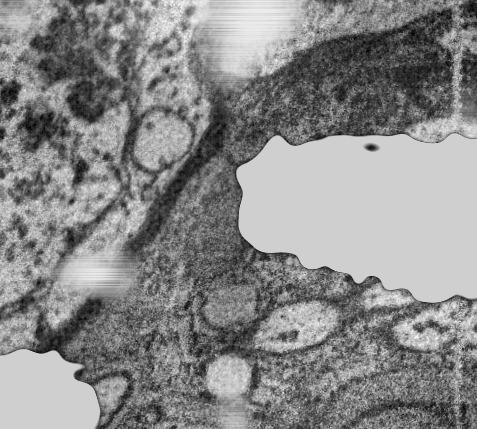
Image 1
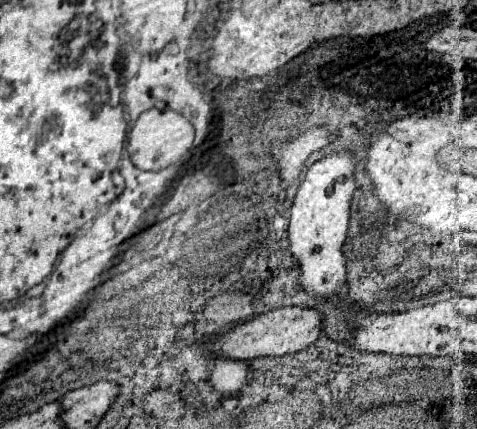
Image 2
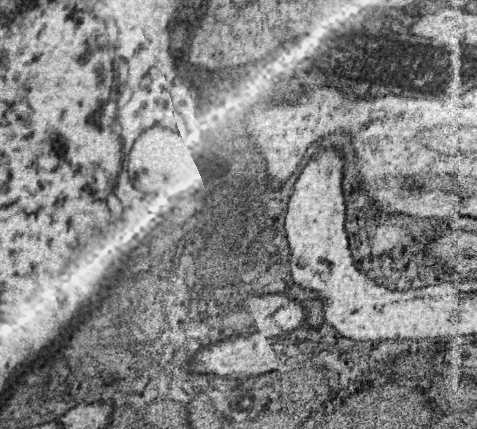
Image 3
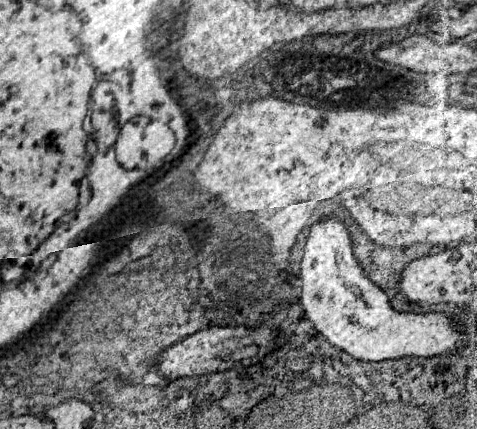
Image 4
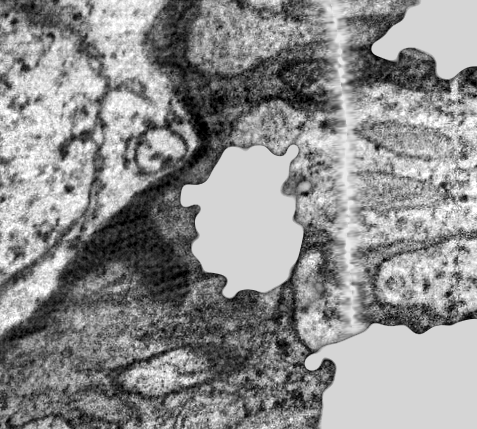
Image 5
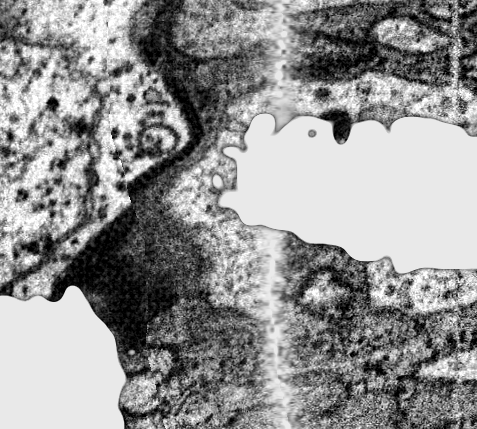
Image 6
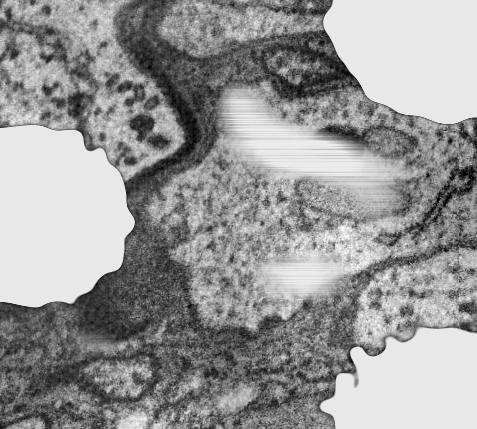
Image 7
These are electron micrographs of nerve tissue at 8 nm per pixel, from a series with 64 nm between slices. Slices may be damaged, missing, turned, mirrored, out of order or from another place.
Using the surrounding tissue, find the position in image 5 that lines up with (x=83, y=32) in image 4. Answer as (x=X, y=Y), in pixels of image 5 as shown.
(x=99, y=38)

